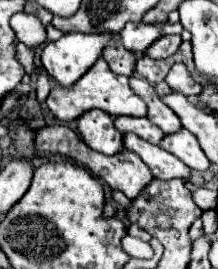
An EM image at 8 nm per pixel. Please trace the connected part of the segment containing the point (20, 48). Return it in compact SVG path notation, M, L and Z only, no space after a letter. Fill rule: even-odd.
M19 42L17 44L17 60L23 64L25 74L33 74L33 70L35 70L33 58L35 58L35 48L29 48L23 42Z

